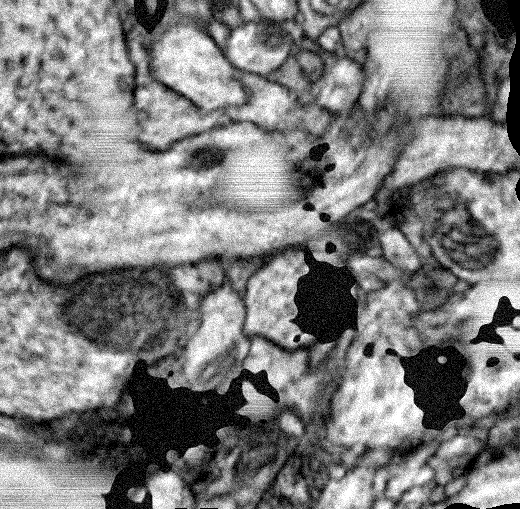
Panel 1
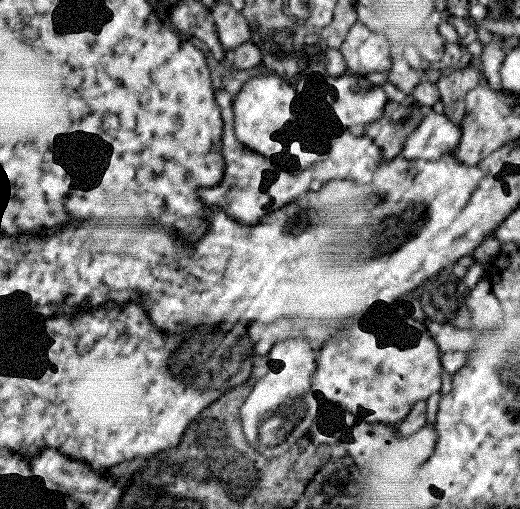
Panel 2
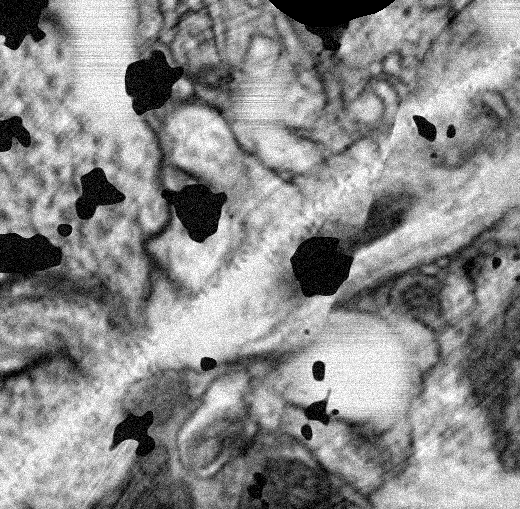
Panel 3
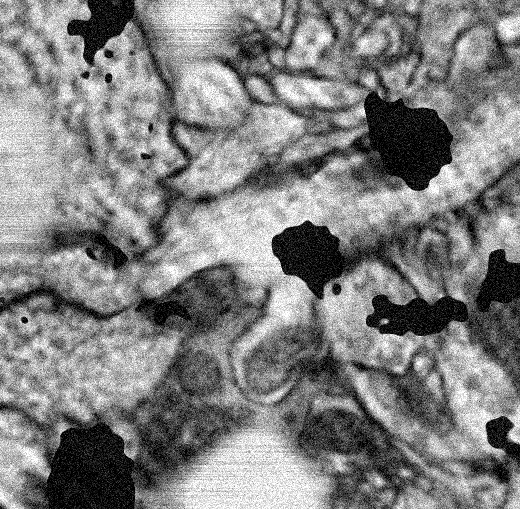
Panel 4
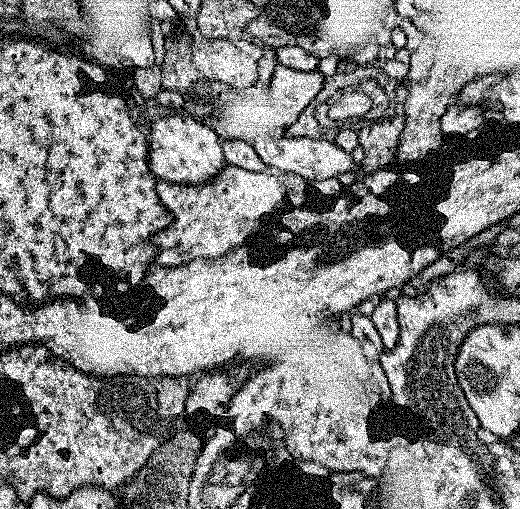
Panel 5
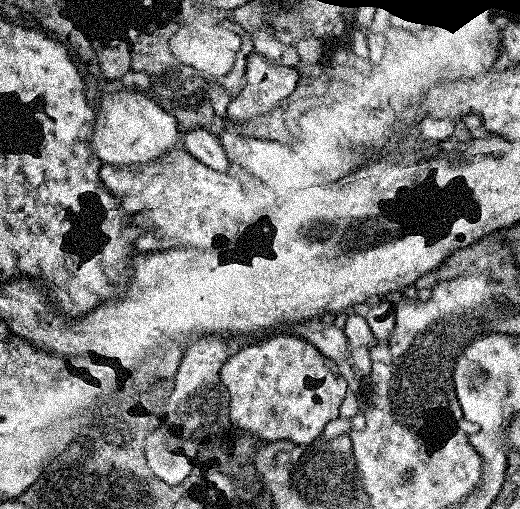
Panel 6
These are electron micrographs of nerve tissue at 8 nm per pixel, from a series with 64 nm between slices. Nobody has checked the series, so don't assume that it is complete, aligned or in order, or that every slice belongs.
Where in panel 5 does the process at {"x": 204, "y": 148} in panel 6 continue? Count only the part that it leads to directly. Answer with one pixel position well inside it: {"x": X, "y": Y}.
{"x": 239, "y": 153}

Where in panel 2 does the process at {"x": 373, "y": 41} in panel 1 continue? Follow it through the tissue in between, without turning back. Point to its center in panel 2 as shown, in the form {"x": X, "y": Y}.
{"x": 493, "y": 118}

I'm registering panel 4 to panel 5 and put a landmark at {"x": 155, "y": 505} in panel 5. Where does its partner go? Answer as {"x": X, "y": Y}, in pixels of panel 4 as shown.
{"x": 194, "y": 396}

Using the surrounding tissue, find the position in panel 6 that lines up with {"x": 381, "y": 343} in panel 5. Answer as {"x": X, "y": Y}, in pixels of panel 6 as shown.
{"x": 373, "y": 340}

